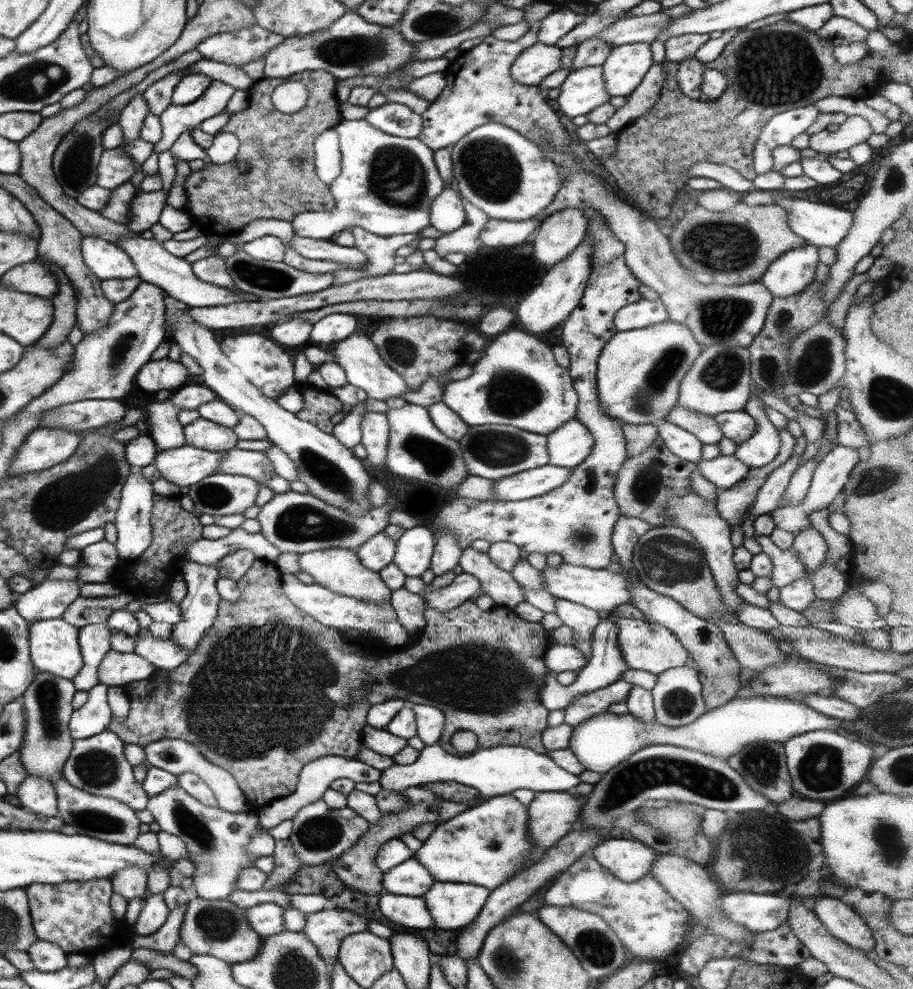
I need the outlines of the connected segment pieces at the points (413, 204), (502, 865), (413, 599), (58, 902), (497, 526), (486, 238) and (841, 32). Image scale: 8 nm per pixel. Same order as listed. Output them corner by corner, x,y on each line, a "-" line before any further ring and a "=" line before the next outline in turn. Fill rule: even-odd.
366,118
342,120
334,128
339,134
341,152
341,174
329,186
335,200
334,209
331,212
306,212
296,215
292,222
295,235
314,240
333,240
334,234
350,227
359,227
372,235
390,237
398,234
417,234
428,227
432,201
445,189
444,178
436,168
434,151
418,137
390,136
368,124
=
511,794
493,796
451,820
440,821
413,858
438,882
475,884
492,891
515,876
532,853
527,825
528,806
=
400,588
392,591
390,603
396,612
396,616
398,616
398,620
400,620
400,624
410,634
410,643
413,642
413,639
418,637
422,628
426,626
426,619
424,619
426,604
424,604
422,593
414,594
=
106,877
60,884
34,883
25,890
38,940
58,944
65,954
97,954
112,948
131,946
132,938
137,935
133,925
128,924
126,920
114,919
110,907
112,881
=
596,209
586,210
584,214
588,216
589,226
587,234
593,239
593,252
591,252
591,272
589,273
589,282
584,290
583,296
574,308
572,314
568,316
562,329
562,344
563,348
569,353
571,361
569,375
572,377
574,388
578,394
578,408
576,409
576,420
580,420
586,428
590,430
594,445
592,451
588,453
585,462
576,465
570,473
570,477
564,481
564,484
557,490
548,492
545,496
540,496
531,500
520,500
516,502
504,501
478,501
468,498
461,498
453,495
438,511
438,515
434,517
430,528
441,536
441,534
452,534
456,536
460,548
465,549
470,547
474,540
481,538
486,542
511,542
516,544
522,550
526,550
528,554
532,552
541,552
549,555
550,553
559,554
566,564
574,566
585,566
592,569
608,569
613,568
614,548
612,544
612,535
614,525
620,519
621,512
618,502
614,497
614,486
618,479
618,471
622,464
628,459
626,452
626,438
622,430
624,422
618,421
610,416
606,416
600,410
600,402
598,402
598,384
597,384
597,363
604,349
604,346
617,333
614,316
616,312
623,306
638,302
643,297
638,291
640,282
634,277
634,274
626,265
625,247
620,240
617,240
610,229
610,226
605,222
=
535,218
519,222
490,219
479,238
484,247
516,246
534,237
539,226
=
835,15
820,30
815,32
822,36
822,39
832,41
834,47
865,41
869,35
868,30
854,20

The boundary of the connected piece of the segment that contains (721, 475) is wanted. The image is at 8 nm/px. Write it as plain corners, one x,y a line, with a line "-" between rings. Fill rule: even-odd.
720,455
712,460
697,463
698,474
716,485
719,490
727,489
740,482
750,471
734,455

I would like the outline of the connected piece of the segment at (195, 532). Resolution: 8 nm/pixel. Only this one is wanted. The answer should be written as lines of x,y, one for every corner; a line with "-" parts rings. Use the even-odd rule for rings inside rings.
154,495
152,509
152,542
150,546
134,561
120,561
111,579
111,584
123,591
132,593
135,597
147,596
164,592
171,579
180,571
178,557
192,541
202,539
203,525
195,512
188,512
180,506
179,497

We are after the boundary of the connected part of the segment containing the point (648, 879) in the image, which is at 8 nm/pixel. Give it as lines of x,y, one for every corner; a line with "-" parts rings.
592,854
582,855
580,860
564,869
546,892
544,902
550,906
574,906
596,913
608,923
624,947
640,960
665,960
678,944
686,941
692,922
686,907
674,900
652,874
646,874
636,882
622,882

